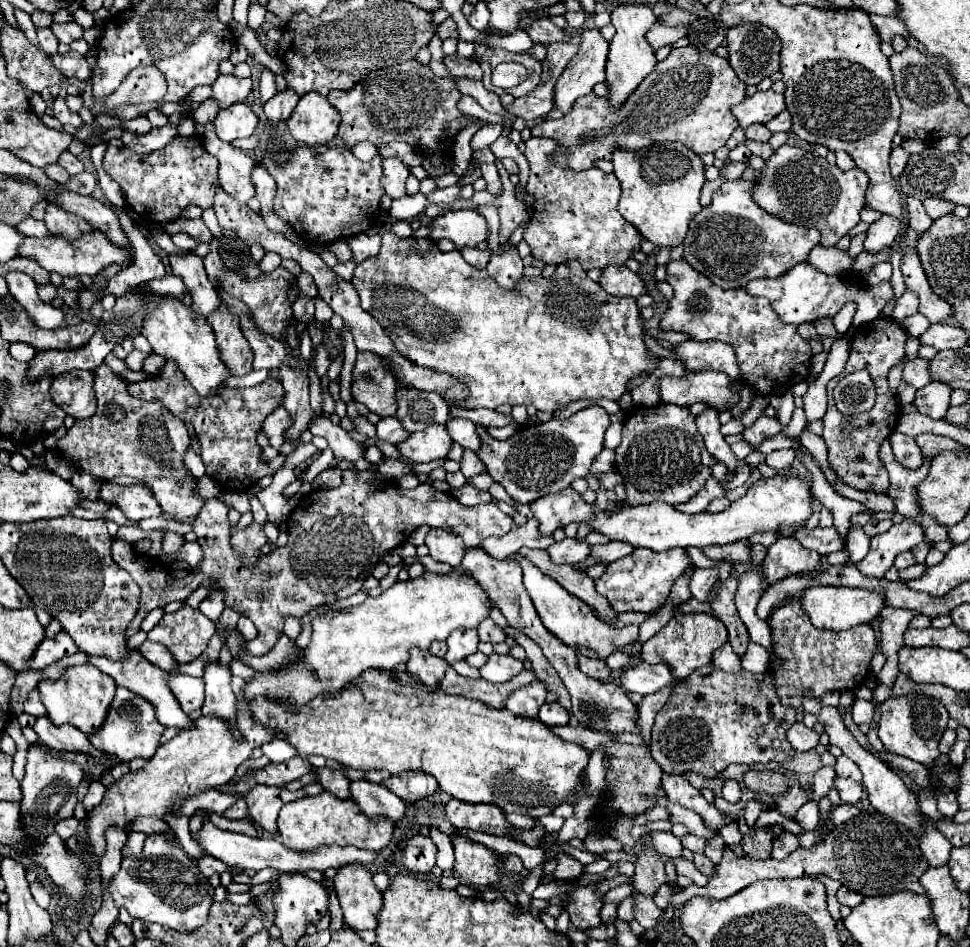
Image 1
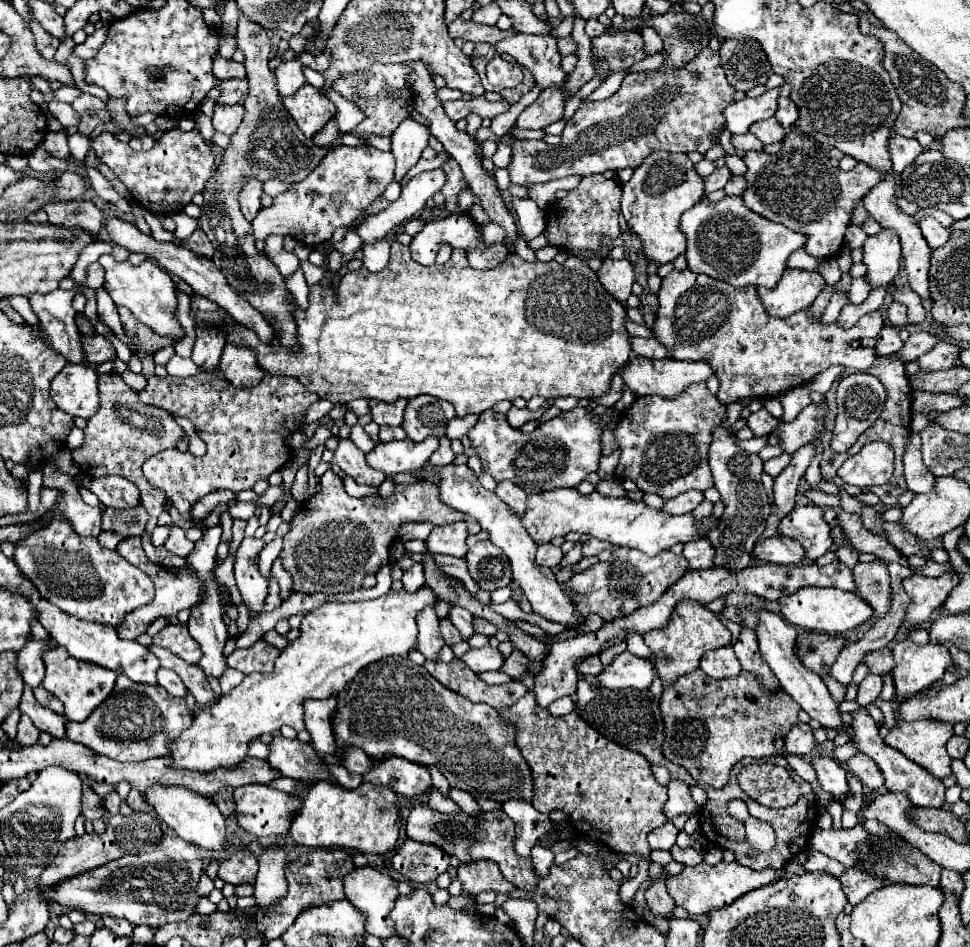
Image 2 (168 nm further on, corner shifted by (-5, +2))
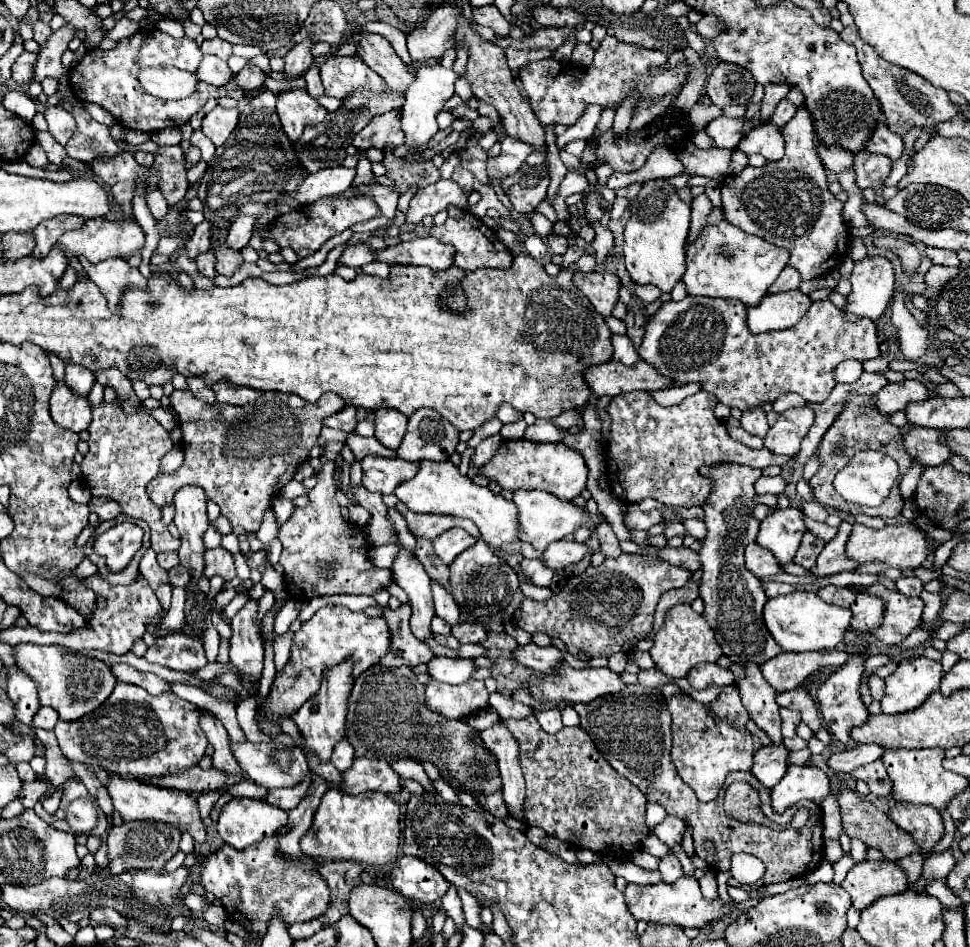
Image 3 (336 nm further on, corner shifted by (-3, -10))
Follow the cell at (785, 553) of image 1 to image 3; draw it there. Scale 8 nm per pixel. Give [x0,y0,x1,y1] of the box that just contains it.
[746,543,784,577]

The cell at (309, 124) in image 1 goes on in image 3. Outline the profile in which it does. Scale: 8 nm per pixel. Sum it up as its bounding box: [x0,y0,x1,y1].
[276,89,328,141]

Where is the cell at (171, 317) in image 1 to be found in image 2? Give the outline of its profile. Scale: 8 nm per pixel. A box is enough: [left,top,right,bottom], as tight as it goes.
[98,255,184,341]

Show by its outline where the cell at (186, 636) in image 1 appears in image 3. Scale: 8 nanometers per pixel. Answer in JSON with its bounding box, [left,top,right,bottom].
[144,633,208,673]

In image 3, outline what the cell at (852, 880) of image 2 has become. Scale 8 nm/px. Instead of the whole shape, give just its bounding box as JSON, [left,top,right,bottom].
[840,861,908,911]

